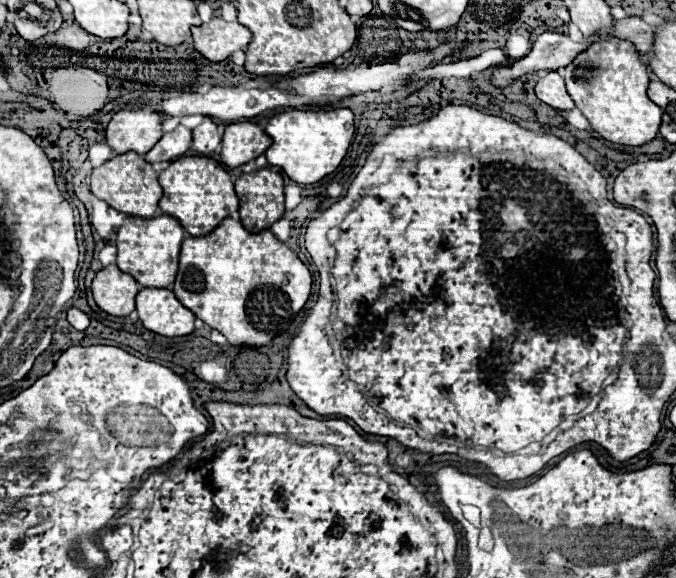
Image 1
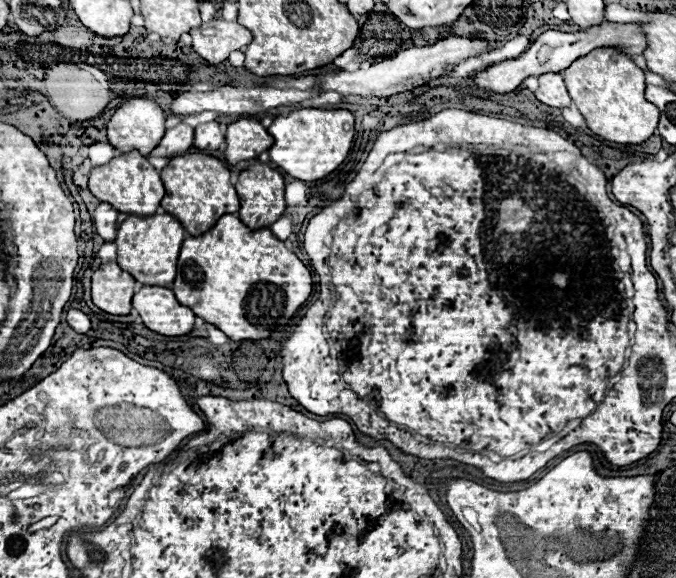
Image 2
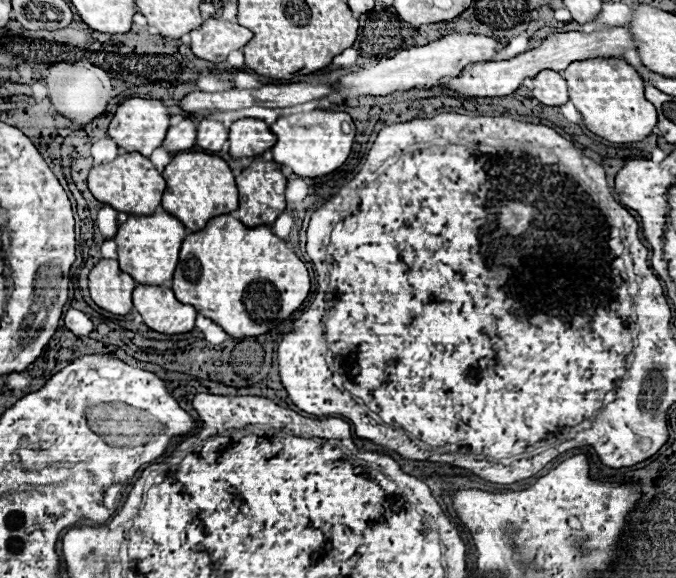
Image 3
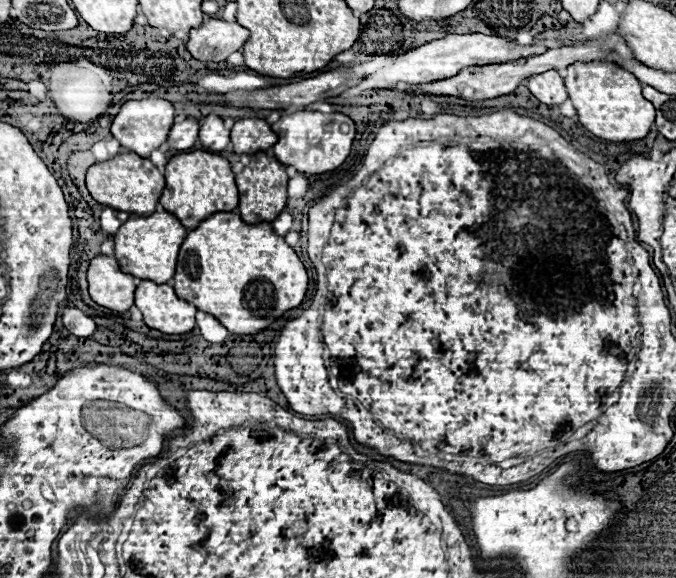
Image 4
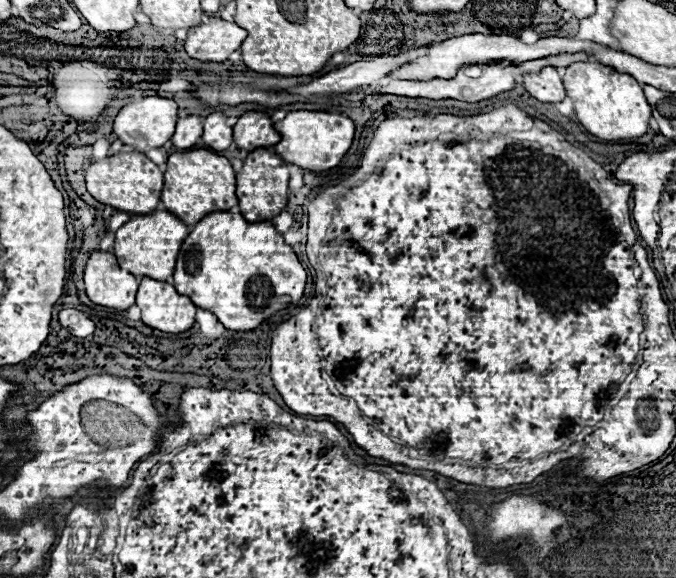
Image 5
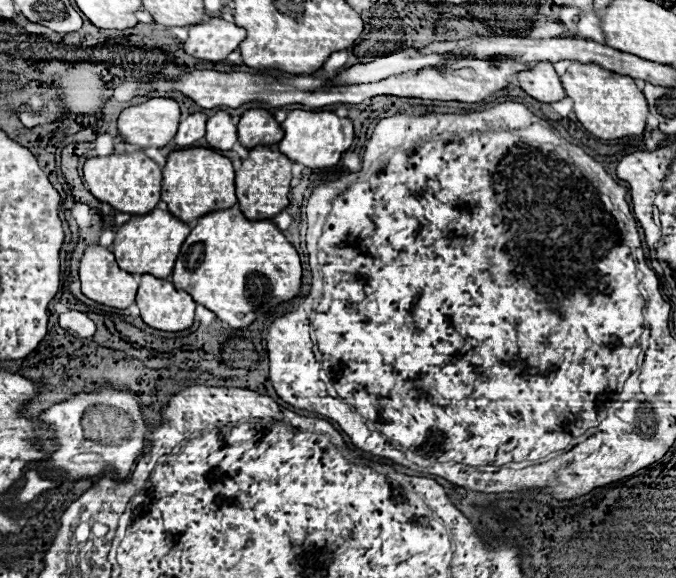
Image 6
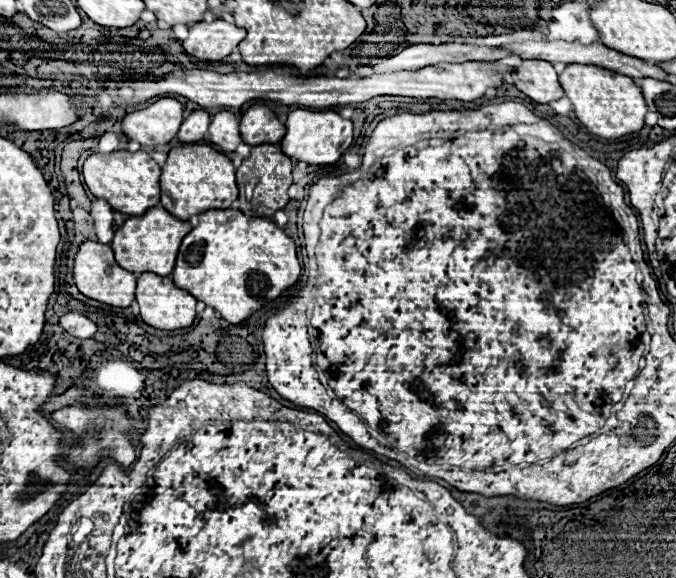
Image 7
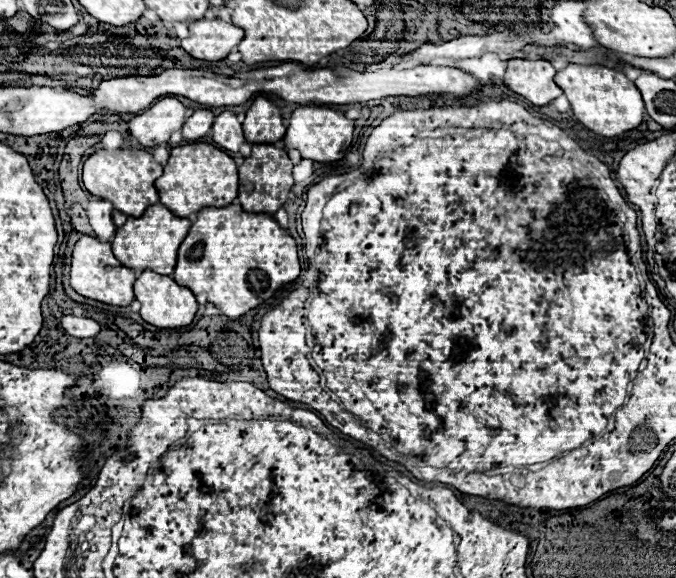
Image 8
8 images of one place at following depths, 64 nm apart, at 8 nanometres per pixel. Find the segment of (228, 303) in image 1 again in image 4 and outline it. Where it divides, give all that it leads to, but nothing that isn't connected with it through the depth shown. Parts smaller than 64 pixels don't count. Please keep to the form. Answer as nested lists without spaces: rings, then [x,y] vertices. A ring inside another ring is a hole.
[[[216,212],[182,242],[174,274],[174,290],[178,298],[214,316],[230,334],[258,334],[284,312],[302,304],[308,290],[308,274],[296,252],[284,242],[282,236],[274,234],[270,224],[246,226],[246,222],[242,222],[234,212]]]

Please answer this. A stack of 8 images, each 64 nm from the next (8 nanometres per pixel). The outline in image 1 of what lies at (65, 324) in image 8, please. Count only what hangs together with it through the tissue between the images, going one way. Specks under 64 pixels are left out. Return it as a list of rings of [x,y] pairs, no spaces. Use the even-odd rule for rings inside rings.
[[[70,308],[68,310],[68,322],[76,328],[76,330],[86,330],[88,328],[88,324],[90,324],[90,320],[88,320],[88,314],[84,314],[82,310],[78,310],[78,308]]]

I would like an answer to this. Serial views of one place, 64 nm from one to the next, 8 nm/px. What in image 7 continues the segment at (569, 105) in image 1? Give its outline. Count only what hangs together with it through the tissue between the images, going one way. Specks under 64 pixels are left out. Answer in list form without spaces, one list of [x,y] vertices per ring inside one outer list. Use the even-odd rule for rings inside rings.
[[[524,60],[516,72],[510,74],[512,82],[520,92],[538,104],[550,104],[564,96],[564,90],[558,82],[558,74],[554,72],[550,62],[544,60]]]

